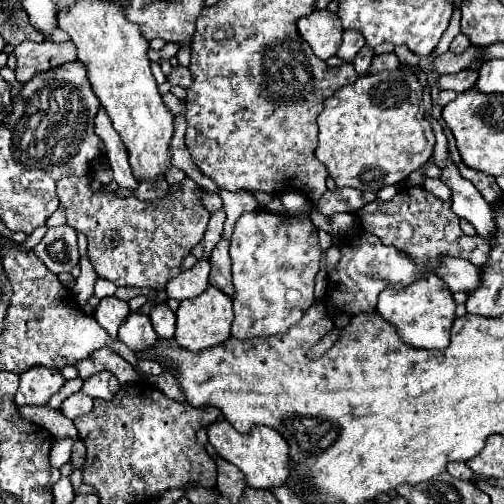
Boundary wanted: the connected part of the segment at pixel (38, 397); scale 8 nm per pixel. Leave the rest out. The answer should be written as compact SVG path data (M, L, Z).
M41 365L31 367L25 373L21 373L21 385L15 395L15 403L19 407L45 405L63 383L65 379L59 369L47 369Z

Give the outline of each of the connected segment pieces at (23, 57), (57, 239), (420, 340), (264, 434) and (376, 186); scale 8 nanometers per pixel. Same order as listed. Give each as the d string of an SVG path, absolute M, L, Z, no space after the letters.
M23 41L13 49L13 55L17 57L17 81L25 83L27 79L33 79L35 73L47 71L53 67L59 67L63 63L77 60L77 47L73 41L65 43L33 43Z
M69 225L51 227L33 251L55 275L69 273L79 263L77 233Z
M427 273L407 287L387 287L379 295L377 313L397 327L397 333L407 345L417 349L445 349L449 345L449 331L455 319L455 301L445 281L435 273Z
M217 421L209 425L207 435L215 451L243 471L249 487L275 489L285 485L285 479L289 477L289 445L275 429L255 427L249 433L239 433L229 421Z
M401 67L369 73L353 85L341 87L325 99L317 125L319 145L315 155L327 167L337 187L379 191L385 185L403 181L433 155L435 137L423 117L423 87L417 75Z

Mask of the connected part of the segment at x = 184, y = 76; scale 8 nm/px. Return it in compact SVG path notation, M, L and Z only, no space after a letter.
M177 65L177 67L173 67L173 69L171 69L171 73L167 75L167 81L169 81L171 85L189 87L189 85L191 85L191 73L189 73L189 69L187 69L187 67Z

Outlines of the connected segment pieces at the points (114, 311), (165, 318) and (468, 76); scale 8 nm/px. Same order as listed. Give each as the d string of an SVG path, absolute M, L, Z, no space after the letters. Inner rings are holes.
M105 297L99 301L99 305L95 307L93 317L97 319L97 323L109 333L109 337L117 339L117 329L119 325L125 321L125 317L129 315L129 305L127 301L121 301L117 297Z
M167 303L153 305L151 311L149 311L149 317L151 317L155 333L161 339L171 339L173 337L173 333L175 333L175 313L167 307Z
M467 69L467 71L459 71L453 75L441 75L439 77L439 87L441 89L453 89L457 93L463 93L467 89L471 89L477 81L477 71Z

